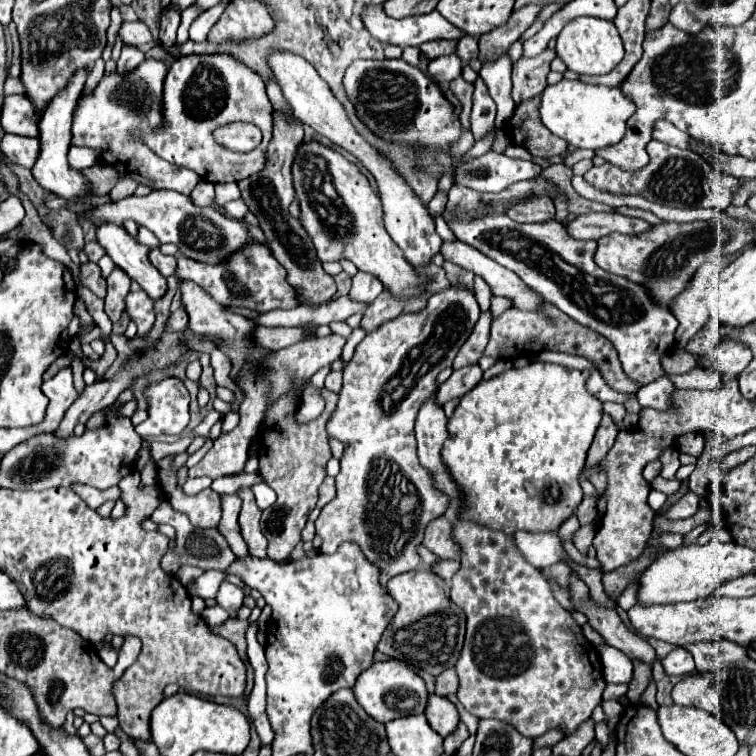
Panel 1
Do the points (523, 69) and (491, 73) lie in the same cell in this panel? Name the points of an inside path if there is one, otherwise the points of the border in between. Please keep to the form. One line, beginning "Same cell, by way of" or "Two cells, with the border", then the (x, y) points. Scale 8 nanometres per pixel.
Two cells, with the border (513, 65), (511, 71), (511, 97), (513, 98), (515, 105)

